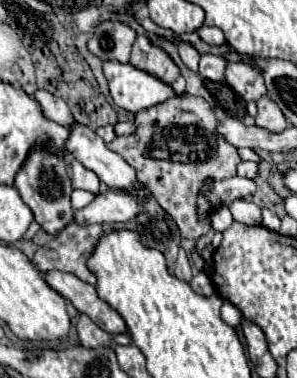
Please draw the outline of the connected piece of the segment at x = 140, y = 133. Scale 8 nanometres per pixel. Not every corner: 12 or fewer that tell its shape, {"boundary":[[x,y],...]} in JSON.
{"boundary":[[204,98],[140,110],[108,144],[190,240],[208,178],[236,176]]}

